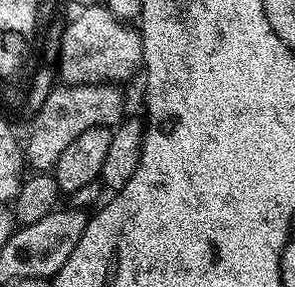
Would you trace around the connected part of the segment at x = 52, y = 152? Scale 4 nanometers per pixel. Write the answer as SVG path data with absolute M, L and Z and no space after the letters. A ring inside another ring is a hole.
M59 83L52 88L51 94L41 103L41 111L30 118L31 130L25 137L25 161L32 170L54 170L57 159L61 159L61 151L81 135L81 131L89 131L93 127L115 127L124 120L123 93L118 84L106 85L69 85Z

